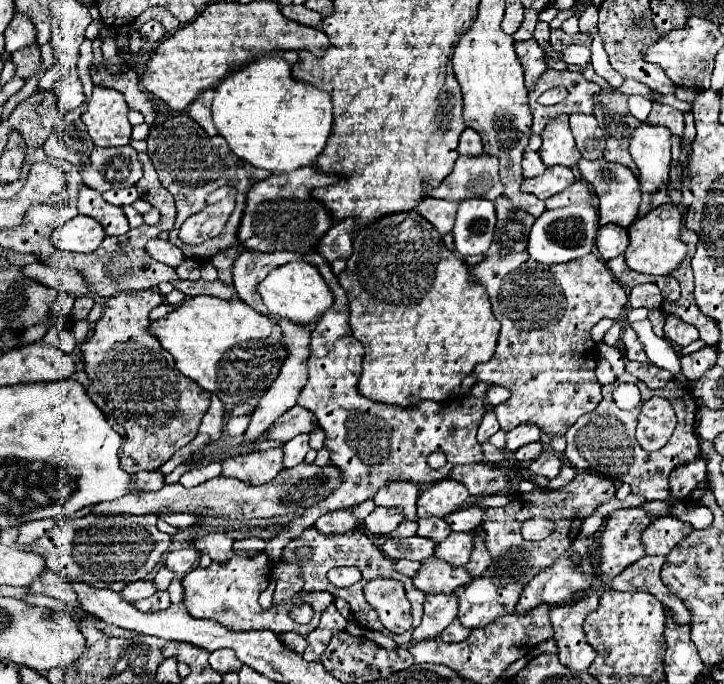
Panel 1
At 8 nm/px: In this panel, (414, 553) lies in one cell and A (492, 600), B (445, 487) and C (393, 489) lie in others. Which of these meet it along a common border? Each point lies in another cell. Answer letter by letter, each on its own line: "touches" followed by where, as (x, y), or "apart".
A: apart
B: apart
C: apart

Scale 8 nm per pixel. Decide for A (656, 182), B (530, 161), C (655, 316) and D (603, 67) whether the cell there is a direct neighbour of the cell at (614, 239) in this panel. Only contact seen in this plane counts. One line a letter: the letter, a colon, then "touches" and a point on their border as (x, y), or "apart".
A: apart
B: apart
C: apart
D: apart

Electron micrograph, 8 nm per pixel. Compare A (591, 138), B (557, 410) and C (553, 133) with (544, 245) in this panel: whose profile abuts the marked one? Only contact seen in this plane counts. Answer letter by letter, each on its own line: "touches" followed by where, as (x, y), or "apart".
A: apart
B: touches (556, 263)
C: apart

